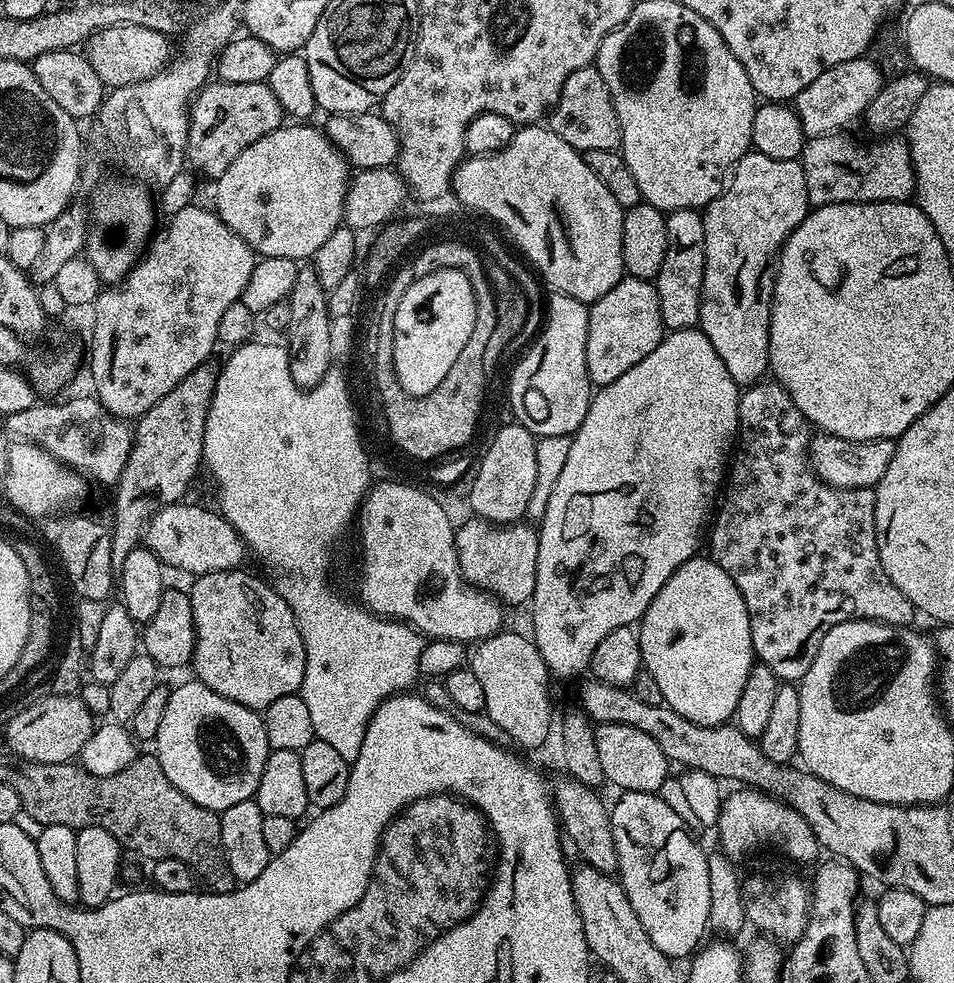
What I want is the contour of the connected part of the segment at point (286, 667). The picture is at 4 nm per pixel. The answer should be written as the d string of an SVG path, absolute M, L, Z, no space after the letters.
M243 567L218 570L191 581L192 613L196 627L196 645L190 665L195 679L210 690L222 694L247 708L263 710L283 696L295 696L302 686L306 674L306 650L302 642L300 627L296 625L290 606L271 583L259 580L244 572Z

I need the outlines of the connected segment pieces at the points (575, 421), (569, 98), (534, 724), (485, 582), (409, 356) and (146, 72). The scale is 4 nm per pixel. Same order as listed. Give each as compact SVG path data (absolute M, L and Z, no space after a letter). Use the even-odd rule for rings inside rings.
M553 291L551 295L546 300L551 315L548 333L545 333L530 356L516 361L520 369L511 370L507 381L510 404L516 400L510 407L511 414L516 415L513 417L519 424L537 438L571 436L578 426L582 426L582 418L586 418L586 410L594 395L594 385L586 370L589 305L561 292ZM528 388L532 388L532 396L544 396L544 404L548 404L548 412L552 412L552 416L528 416Z
M595 66L574 70L574 74L566 78L559 103L547 117L546 124L554 134L558 134L558 138L570 142L570 146L574 146L582 154L590 150L615 152L620 147L618 114L614 110L610 90Z
M509 630L498 631L490 638L479 641L474 648L476 653L474 653L473 656L471 653L470 656L470 667L472 667L474 674L476 677L478 677L478 683L482 686L482 695L484 695L486 698L486 706L484 707L483 715L485 717L489 716L489 718L492 719L493 722L496 723L497 726L500 727L501 730L504 731L514 743L521 744L521 746L524 748L540 748L547 742L548 735L550 735L551 732L553 735L554 732L554 720L552 724L552 696L550 693L548 693L548 680L550 681L550 673L548 671L548 667L546 666L546 662L542 662L542 654L537 650L535 640L529 638L527 635L525 635L525 633L524 637L520 632L508 631Z
M471 519L456 528L456 554L464 579L474 587L492 593L501 605L527 605L534 594L536 581L537 529L528 522L506 525Z
M435 268L413 280L402 294L392 323L392 361L396 381L407 396L430 394L450 374L450 366L458 362L462 346L474 334L474 290L470 278L457 268Z
M119 24L88 37L86 55L105 87L113 89L148 79L165 68L172 56L169 40L165 33L149 27Z

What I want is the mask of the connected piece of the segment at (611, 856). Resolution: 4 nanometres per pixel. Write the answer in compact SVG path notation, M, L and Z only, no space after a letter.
M563 778L551 789L550 795L554 801L554 811L563 835L572 839L574 847L580 851L580 856L587 867L606 872L615 873L618 869L618 850L614 842L612 829L612 814L609 805L603 804L595 789L588 788L582 782L571 778Z

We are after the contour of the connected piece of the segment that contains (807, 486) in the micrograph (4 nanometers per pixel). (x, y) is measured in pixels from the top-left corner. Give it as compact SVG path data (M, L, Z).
M760 382L749 387L740 397L738 443L735 445L734 459L731 461L730 471L727 473L726 483L722 488L722 499L719 501L714 519L710 524L710 544L712 540L710 556L711 559L718 562L718 566L722 566L722 570L726 570L726 574L730 574L730 578L734 578L734 586L738 586L738 590L746 602L755 659L759 663L770 666L770 670L774 670L774 674L780 681L799 682L806 674L806 670L810 670L810 662L814 662L814 654L818 650L822 638L826 638L826 634L830 634L830 630L834 630L834 626L851 620L876 620L880 624L893 624L902 628L911 625L912 619L917 619L918 613L910 602L910 598L906 598L906 594L902 594L902 590L898 590L898 586L894 586L890 582L890 578L882 566L882 558L878 558L878 538L874 522L875 488L835 488L820 479L812 471L810 463L808 451L814 432L808 420L802 414L802 410L798 410L798 406L794 404L794 398L790 398L790 394L786 394L783 386L775 382L764 383Z

